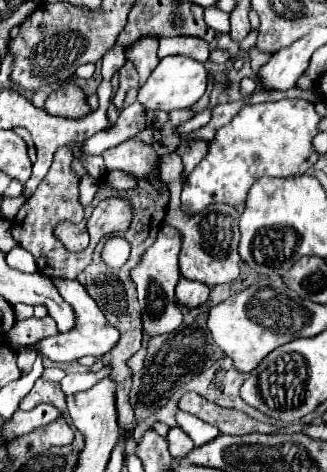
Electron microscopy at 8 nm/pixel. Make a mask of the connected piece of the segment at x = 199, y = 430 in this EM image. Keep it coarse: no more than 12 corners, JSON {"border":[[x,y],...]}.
{"border":[[176,412],[182,430],[194,446],[204,446],[220,434],[196,416]]}

